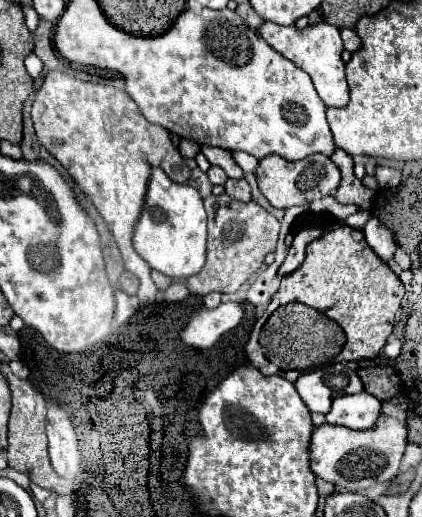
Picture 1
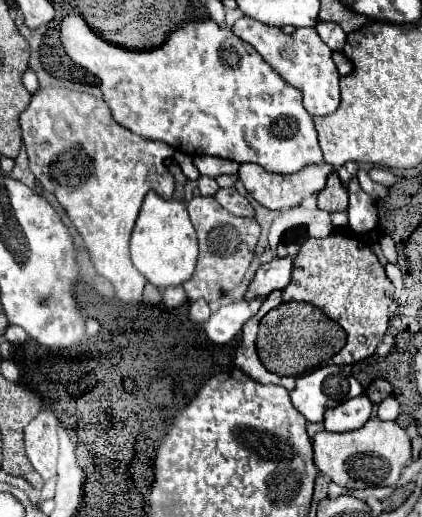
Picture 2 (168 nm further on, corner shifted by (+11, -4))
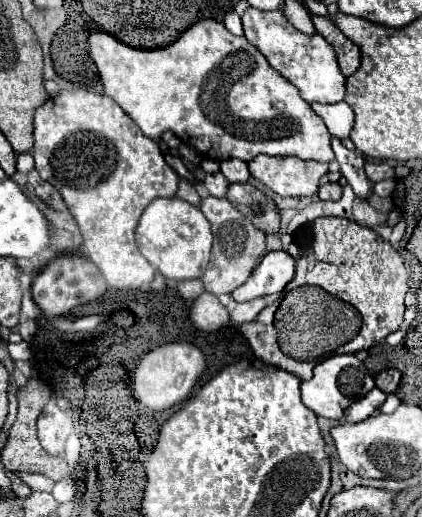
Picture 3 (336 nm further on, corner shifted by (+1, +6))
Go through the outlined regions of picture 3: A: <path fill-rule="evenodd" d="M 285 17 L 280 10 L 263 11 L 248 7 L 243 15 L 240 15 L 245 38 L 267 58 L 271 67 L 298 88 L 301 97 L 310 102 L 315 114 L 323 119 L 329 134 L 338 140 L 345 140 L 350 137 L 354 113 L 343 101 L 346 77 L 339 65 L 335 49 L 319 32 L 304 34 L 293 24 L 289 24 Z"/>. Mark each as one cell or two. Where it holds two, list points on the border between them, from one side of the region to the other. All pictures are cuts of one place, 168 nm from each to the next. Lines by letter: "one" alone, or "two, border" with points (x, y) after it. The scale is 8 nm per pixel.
A: two, border (342, 101), (326, 103), (311, 103)

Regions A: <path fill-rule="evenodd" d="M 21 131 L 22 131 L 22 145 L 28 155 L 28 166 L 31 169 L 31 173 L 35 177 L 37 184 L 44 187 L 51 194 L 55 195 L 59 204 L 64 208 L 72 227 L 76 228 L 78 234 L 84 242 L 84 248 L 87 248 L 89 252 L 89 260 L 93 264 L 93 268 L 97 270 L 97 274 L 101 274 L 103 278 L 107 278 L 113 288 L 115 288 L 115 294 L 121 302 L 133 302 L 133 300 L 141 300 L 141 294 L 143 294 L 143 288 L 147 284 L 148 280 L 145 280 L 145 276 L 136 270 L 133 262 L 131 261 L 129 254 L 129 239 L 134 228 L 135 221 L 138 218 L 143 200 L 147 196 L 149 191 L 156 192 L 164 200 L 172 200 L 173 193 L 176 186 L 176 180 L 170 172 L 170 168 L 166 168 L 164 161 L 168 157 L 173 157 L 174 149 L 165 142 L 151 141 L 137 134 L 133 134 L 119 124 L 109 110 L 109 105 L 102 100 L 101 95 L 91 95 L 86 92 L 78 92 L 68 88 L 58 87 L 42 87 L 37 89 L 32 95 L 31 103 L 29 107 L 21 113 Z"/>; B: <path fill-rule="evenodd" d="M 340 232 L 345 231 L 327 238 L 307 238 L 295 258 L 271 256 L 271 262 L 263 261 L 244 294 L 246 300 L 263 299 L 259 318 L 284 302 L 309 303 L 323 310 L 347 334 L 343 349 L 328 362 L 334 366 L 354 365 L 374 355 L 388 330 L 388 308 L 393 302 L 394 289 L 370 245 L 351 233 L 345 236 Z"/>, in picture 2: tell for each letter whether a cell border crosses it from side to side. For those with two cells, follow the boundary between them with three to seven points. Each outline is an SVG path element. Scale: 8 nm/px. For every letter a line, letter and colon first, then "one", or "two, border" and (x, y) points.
A: one
B: two, border (294, 258), (292, 260), (290, 279), (287, 284), (280, 289), (271, 291), (263, 299)

